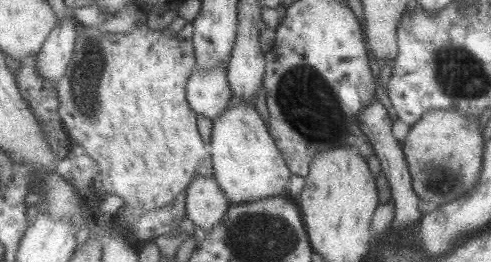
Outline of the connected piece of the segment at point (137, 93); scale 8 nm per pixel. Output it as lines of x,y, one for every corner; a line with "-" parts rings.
144,19
143,25
130,33
110,33
102,32
92,26
84,26
83,34
78,38
76,51
72,58
69,70
66,72
65,78
62,78
60,87
61,110
60,113
64,117
64,124
68,132
72,136
76,144
82,145
87,154
93,158
100,167
101,174
98,182
106,195
118,195
124,199
125,204
120,208
117,221
125,229
129,229
137,244
145,245
147,243
155,243
157,238
161,236
176,237
179,235
179,221
184,216
188,216
188,197
189,189
193,185
193,179
197,177
213,177
213,166
211,166
211,156
205,150
205,143
201,140
201,135
198,129
198,116
193,110
188,97
188,84
193,78
194,70
196,70
196,53
195,43
193,42
193,35
195,33
195,26
189,23
189,26
179,31
179,34
169,33
168,27
162,30
153,30
147,25

